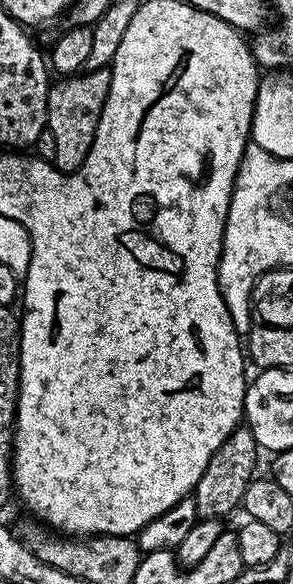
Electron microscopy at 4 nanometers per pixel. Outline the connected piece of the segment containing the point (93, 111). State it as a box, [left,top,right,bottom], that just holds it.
[46,69,111,174]

